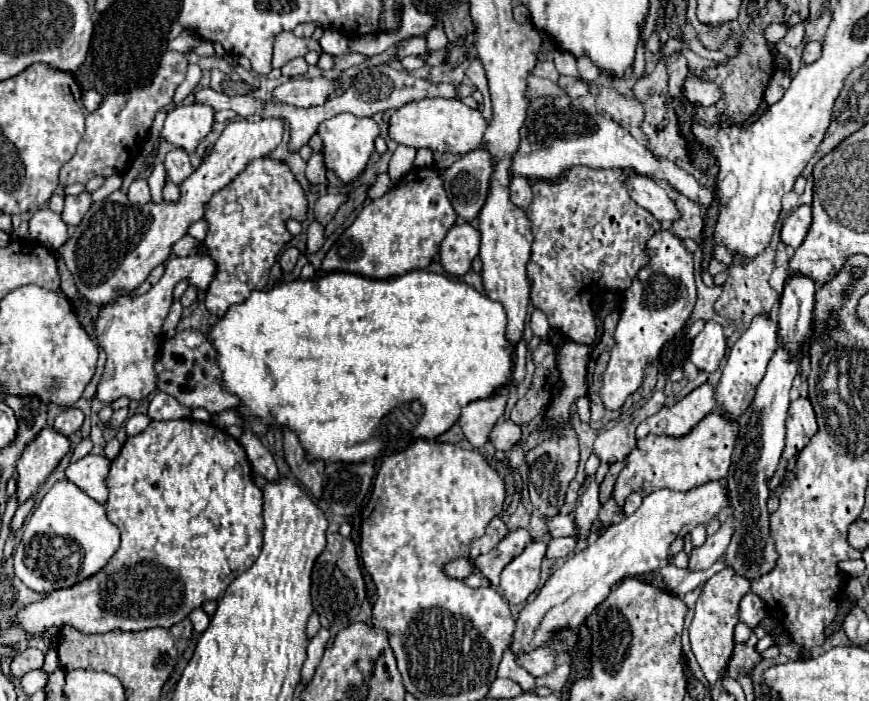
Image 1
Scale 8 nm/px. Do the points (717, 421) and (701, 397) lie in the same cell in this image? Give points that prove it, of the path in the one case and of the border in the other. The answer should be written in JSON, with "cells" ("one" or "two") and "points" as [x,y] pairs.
{"cells":"two","points":[[637,439],[645,438],[649,435],[683,438],[686,434],[691,434],[692,430],[708,414],[719,409]]}

